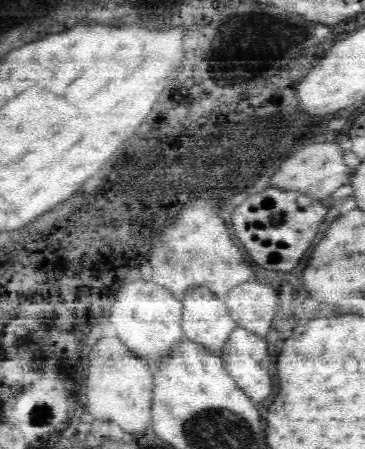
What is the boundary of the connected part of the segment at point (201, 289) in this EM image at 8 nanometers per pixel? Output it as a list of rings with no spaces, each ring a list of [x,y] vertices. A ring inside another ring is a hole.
[[[205,284],[190,285],[190,288],[184,292],[184,298],[182,298],[181,312],[183,334],[196,340],[196,342],[208,345],[212,351],[221,354],[221,346],[224,344],[225,338],[231,333],[233,326],[237,324],[221,297]]]

